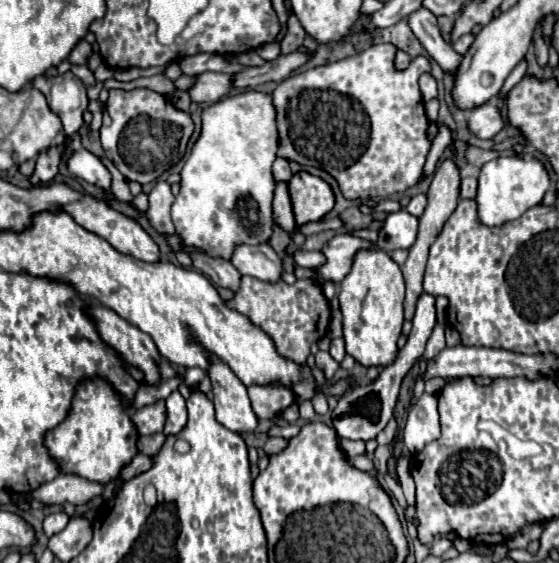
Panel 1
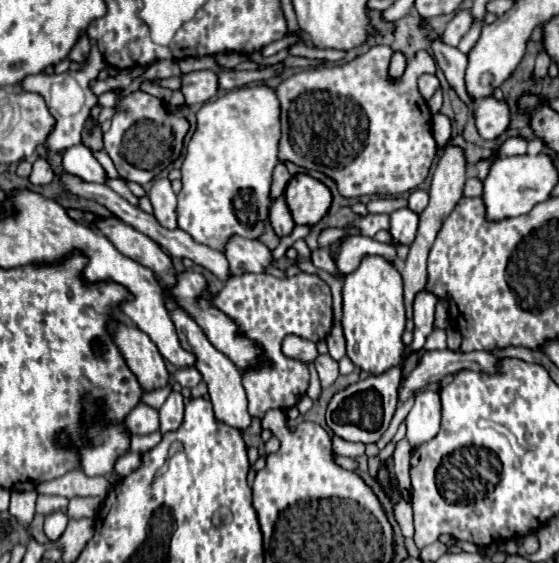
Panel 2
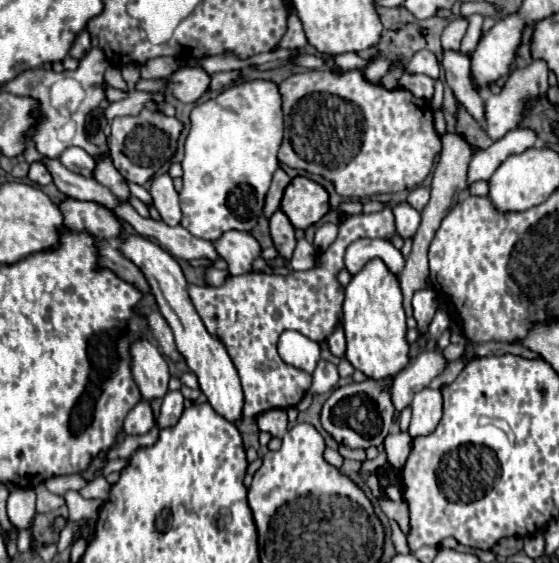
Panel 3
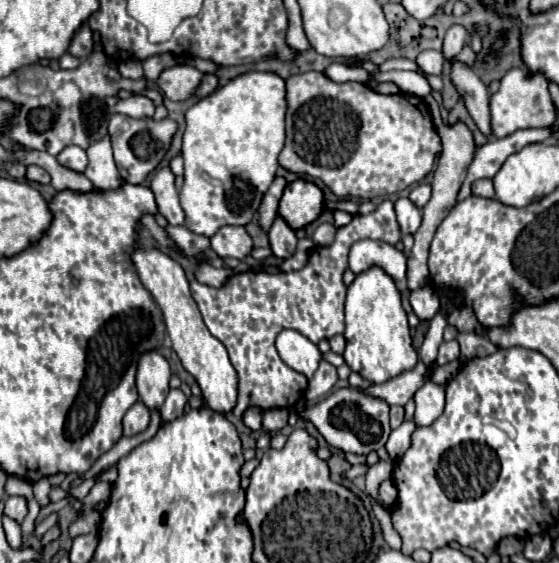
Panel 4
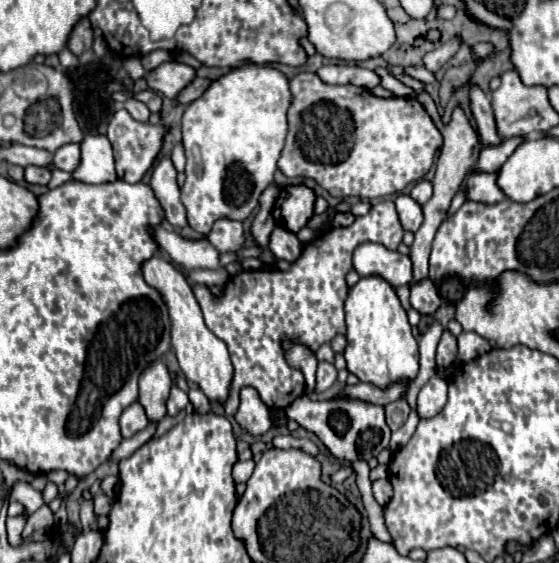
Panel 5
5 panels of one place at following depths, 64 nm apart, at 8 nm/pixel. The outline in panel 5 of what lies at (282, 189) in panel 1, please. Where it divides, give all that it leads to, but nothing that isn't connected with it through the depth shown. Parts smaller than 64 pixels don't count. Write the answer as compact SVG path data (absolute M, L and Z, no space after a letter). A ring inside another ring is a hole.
M276 224L276 228L270 234L270 244L268 244L270 252L278 258L278 260L288 260L294 262L298 260L300 252L302 252L302 244L296 238L294 232L290 232L288 228L284 228L282 224Z

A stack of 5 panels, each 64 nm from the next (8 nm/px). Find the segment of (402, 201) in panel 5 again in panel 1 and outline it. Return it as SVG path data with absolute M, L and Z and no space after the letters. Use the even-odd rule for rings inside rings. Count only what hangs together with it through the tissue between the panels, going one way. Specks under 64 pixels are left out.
M406 210L392 212L384 218L376 246L384 252L392 252L396 248L410 248L416 242L418 234L418 218L408 214Z

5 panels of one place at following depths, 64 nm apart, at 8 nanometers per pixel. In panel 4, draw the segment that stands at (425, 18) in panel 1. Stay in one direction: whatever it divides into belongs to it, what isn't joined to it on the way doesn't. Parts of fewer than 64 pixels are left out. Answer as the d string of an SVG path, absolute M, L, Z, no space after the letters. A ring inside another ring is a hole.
M460 60L450 62L450 78L454 88L458 90L460 98L464 100L472 120L480 128L482 134L492 136L490 132L490 104L488 104L488 92L482 80L478 78L476 70Z

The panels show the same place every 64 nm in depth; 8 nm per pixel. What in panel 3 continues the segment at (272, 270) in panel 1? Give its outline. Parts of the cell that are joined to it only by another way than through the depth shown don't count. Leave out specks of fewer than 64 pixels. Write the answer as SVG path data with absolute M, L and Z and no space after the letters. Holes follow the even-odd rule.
M230 230L222 234L222 238L216 240L214 246L218 254L228 262L228 272L232 276L252 272L254 260L260 258L262 254L258 240L252 234L238 232L238 230Z

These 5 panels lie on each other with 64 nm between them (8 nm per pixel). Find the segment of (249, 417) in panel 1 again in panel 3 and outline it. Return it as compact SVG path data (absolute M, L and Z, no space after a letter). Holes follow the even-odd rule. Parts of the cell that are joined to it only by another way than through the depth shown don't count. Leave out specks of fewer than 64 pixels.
M122 232L118 236L118 244L120 244L120 252L128 260L132 260L142 270L142 274L146 276L146 280L152 288L152 294L158 302L158 308L160 308L160 312L164 314L164 318L168 320L168 324L174 332L176 348L186 358L188 368L198 376L200 388L206 394L212 408L222 418L226 418L228 422L238 422L242 418L244 394L242 394L242 386L240 386L236 366L232 364L232 358L228 356L228 350L224 348L224 344L204 328L204 322L200 320L194 304L190 302L188 282L186 282L178 262L164 248L160 248L158 244L150 242L148 238L142 238L142 236L136 236L136 234Z

